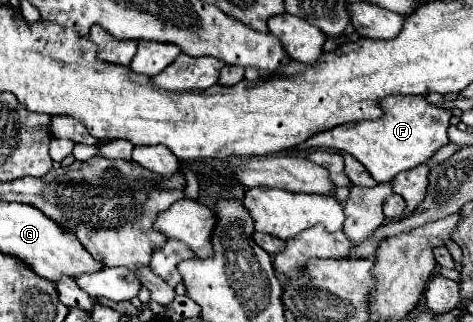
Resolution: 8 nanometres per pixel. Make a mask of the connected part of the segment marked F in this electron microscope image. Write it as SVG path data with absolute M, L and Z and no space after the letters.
M390 95L382 101L384 117L376 121L358 121L358 123L346 123L338 125L330 131L322 131L314 137L310 137L302 149L334 149L340 153L354 155L368 173L376 179L376 183L388 183L392 181L400 171L414 169L422 163L426 163L440 147L448 143L448 125L450 125L450 111L440 109L436 105L430 105L424 97L402 97L402 95Z

